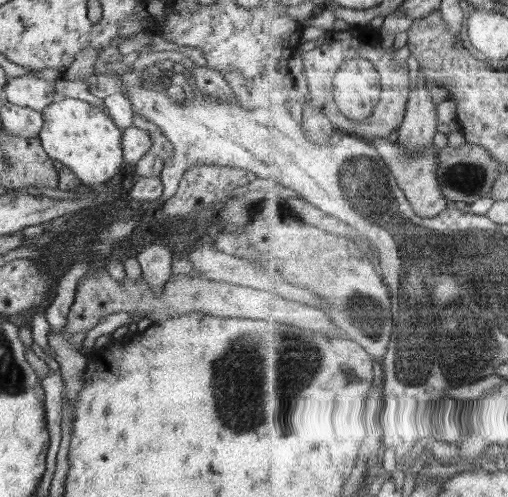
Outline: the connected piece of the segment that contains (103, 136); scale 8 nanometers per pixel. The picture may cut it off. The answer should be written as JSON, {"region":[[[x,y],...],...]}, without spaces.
{"region":[[[87,96],[60,98],[52,102],[43,112],[43,126],[39,133],[43,150],[58,159],[82,185],[106,184],[119,173],[125,163],[122,149],[123,133],[103,110],[103,103]]]}

